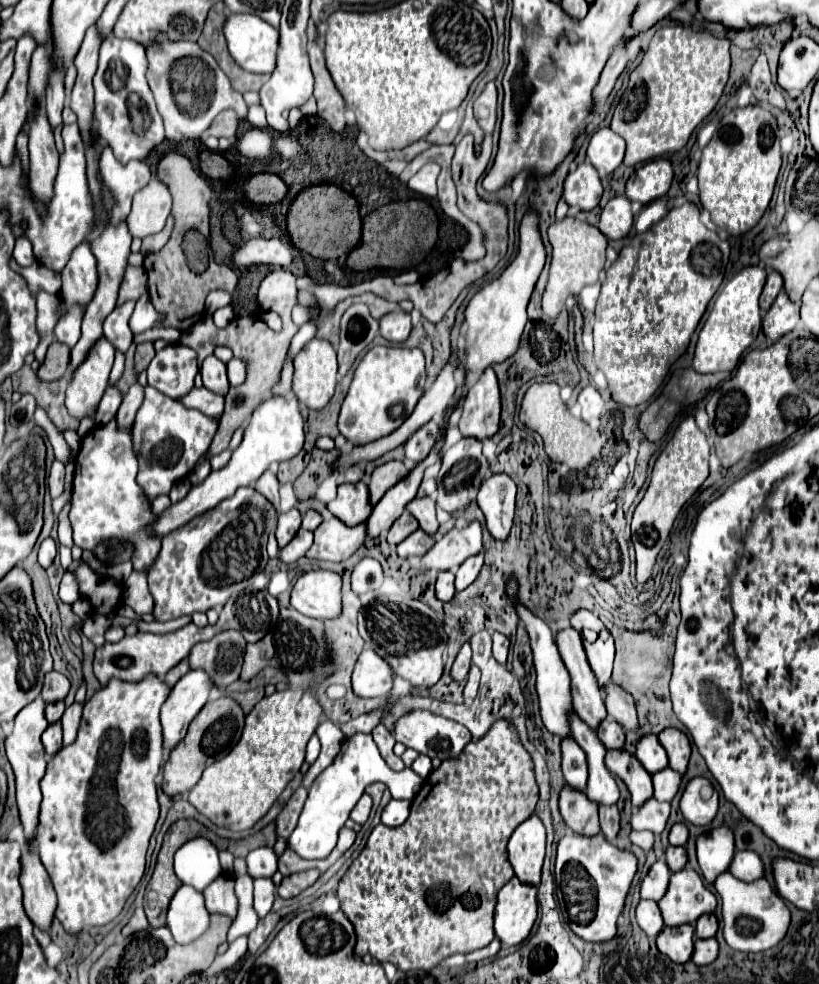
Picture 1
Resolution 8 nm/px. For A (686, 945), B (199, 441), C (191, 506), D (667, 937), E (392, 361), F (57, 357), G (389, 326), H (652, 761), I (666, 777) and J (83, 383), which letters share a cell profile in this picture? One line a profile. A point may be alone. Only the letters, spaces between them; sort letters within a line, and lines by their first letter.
A D
B
C
E
F
G
H
I
J

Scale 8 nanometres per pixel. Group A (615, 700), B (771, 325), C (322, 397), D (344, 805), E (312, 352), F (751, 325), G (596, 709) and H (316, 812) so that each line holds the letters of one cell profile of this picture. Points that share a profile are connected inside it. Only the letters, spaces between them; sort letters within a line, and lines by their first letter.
A
B
C E
D H
F
G

